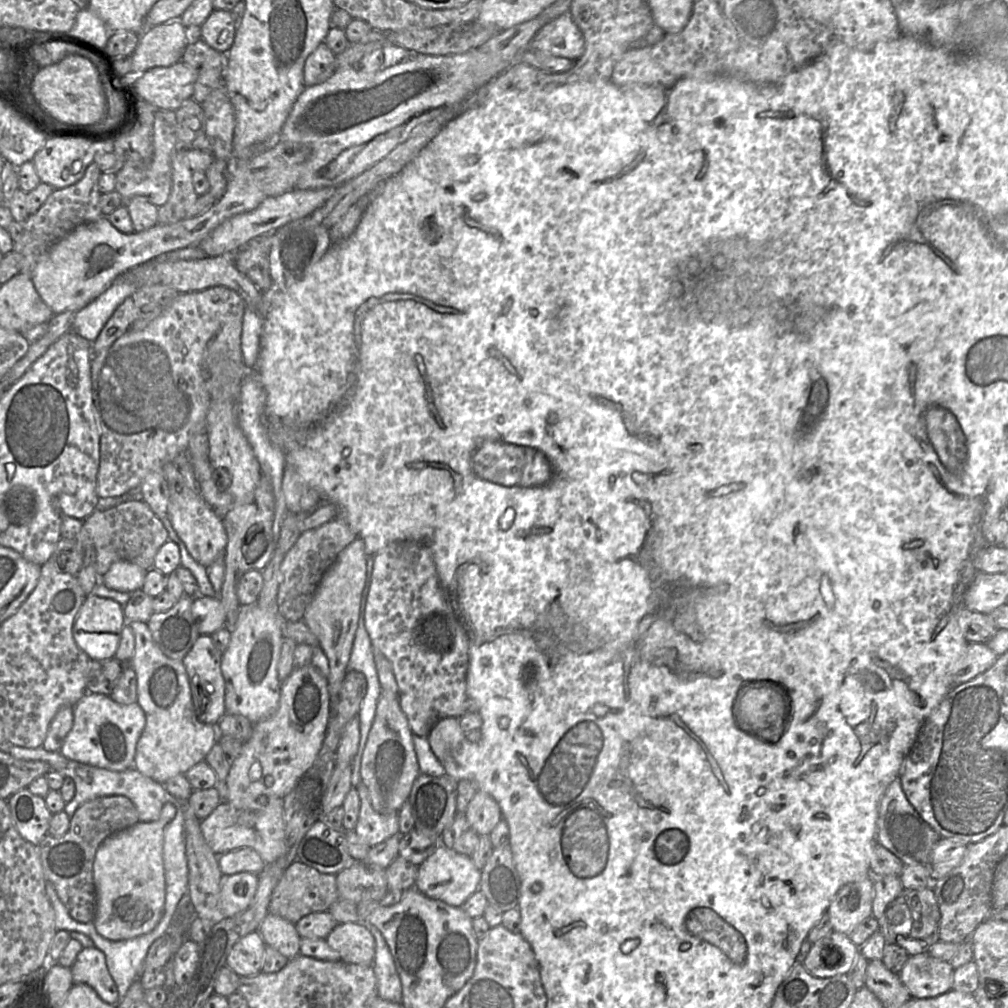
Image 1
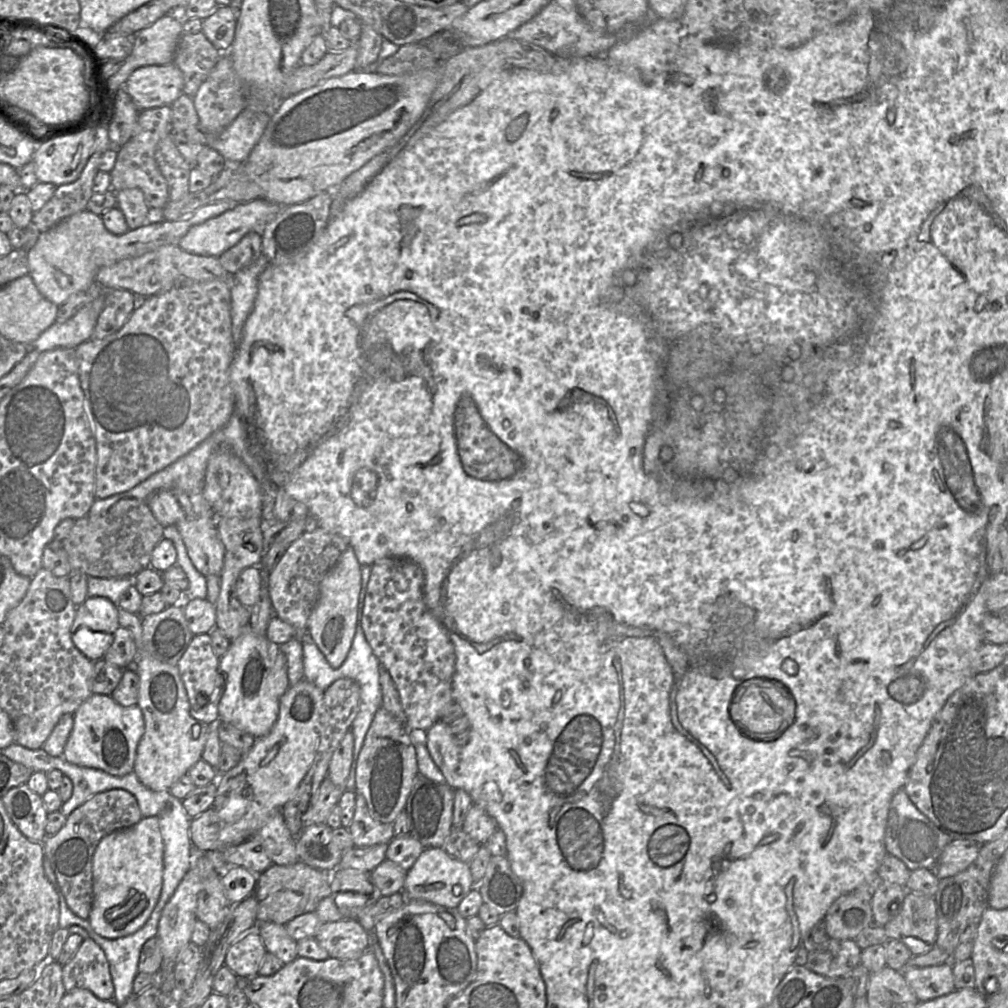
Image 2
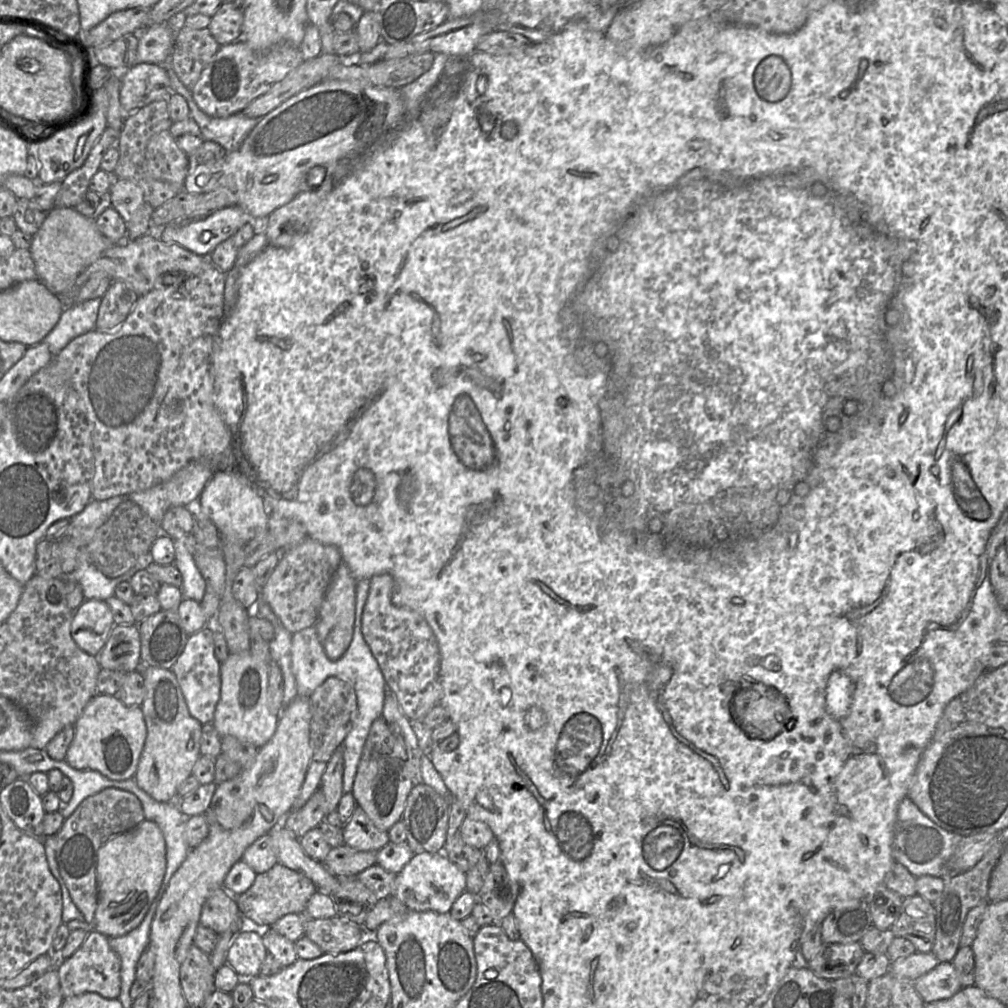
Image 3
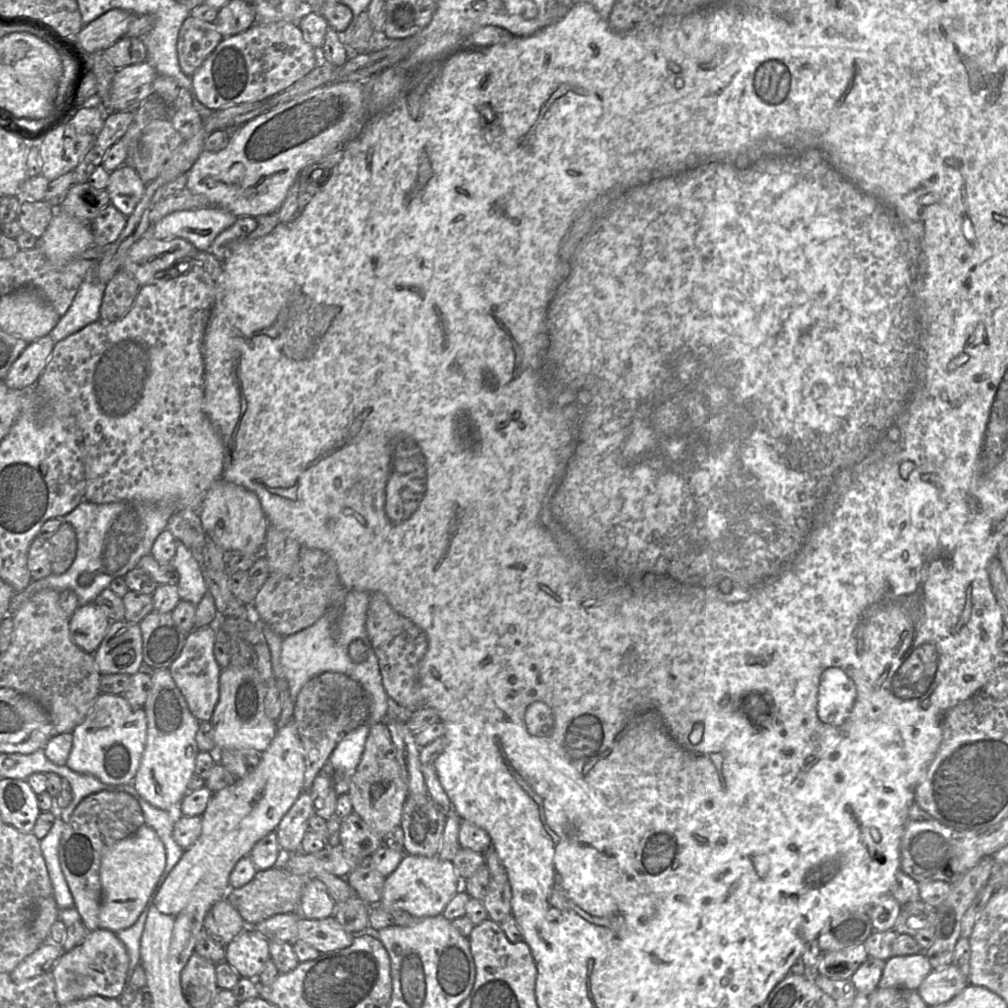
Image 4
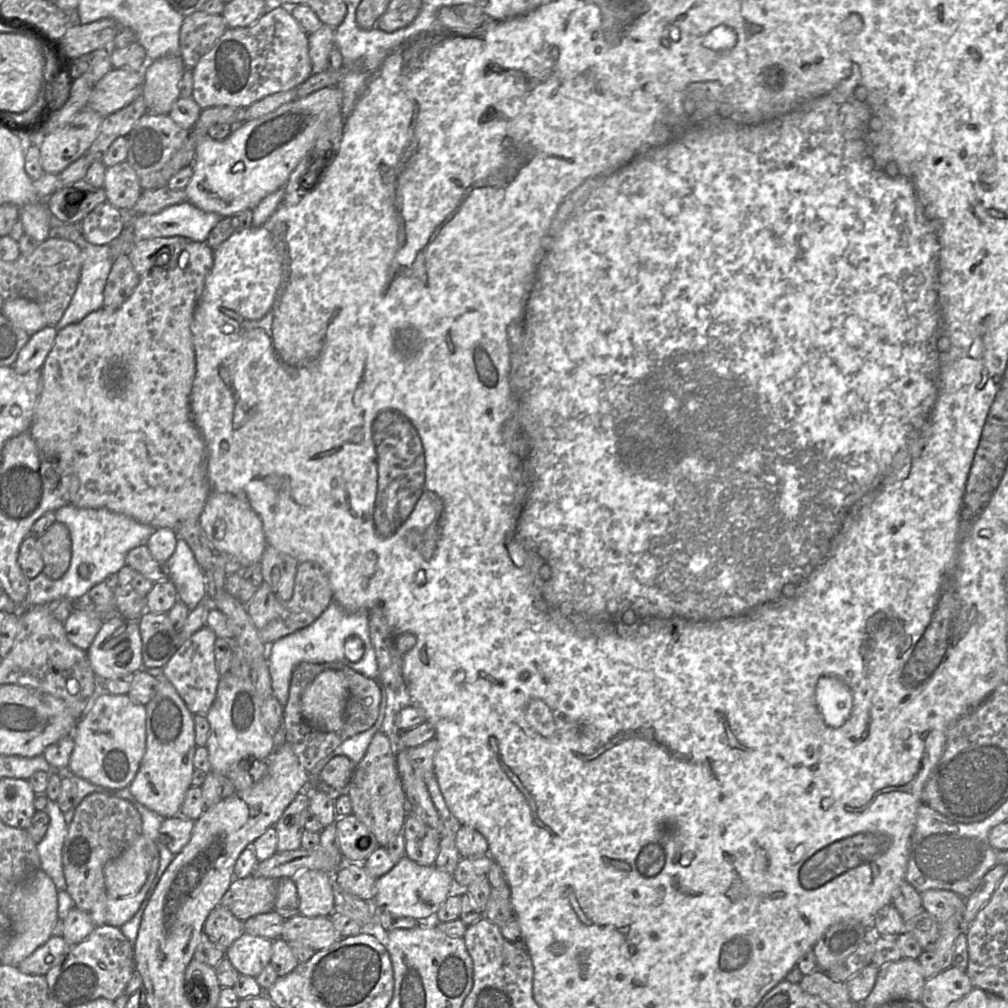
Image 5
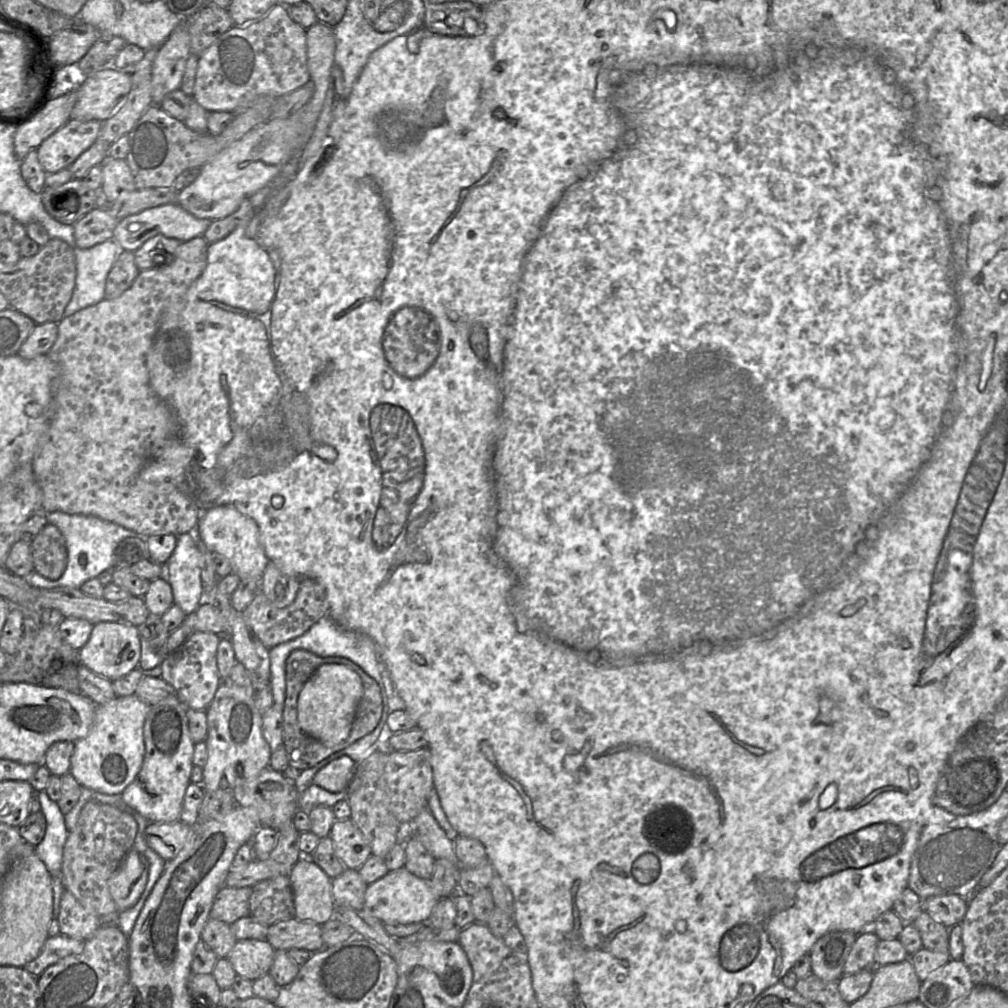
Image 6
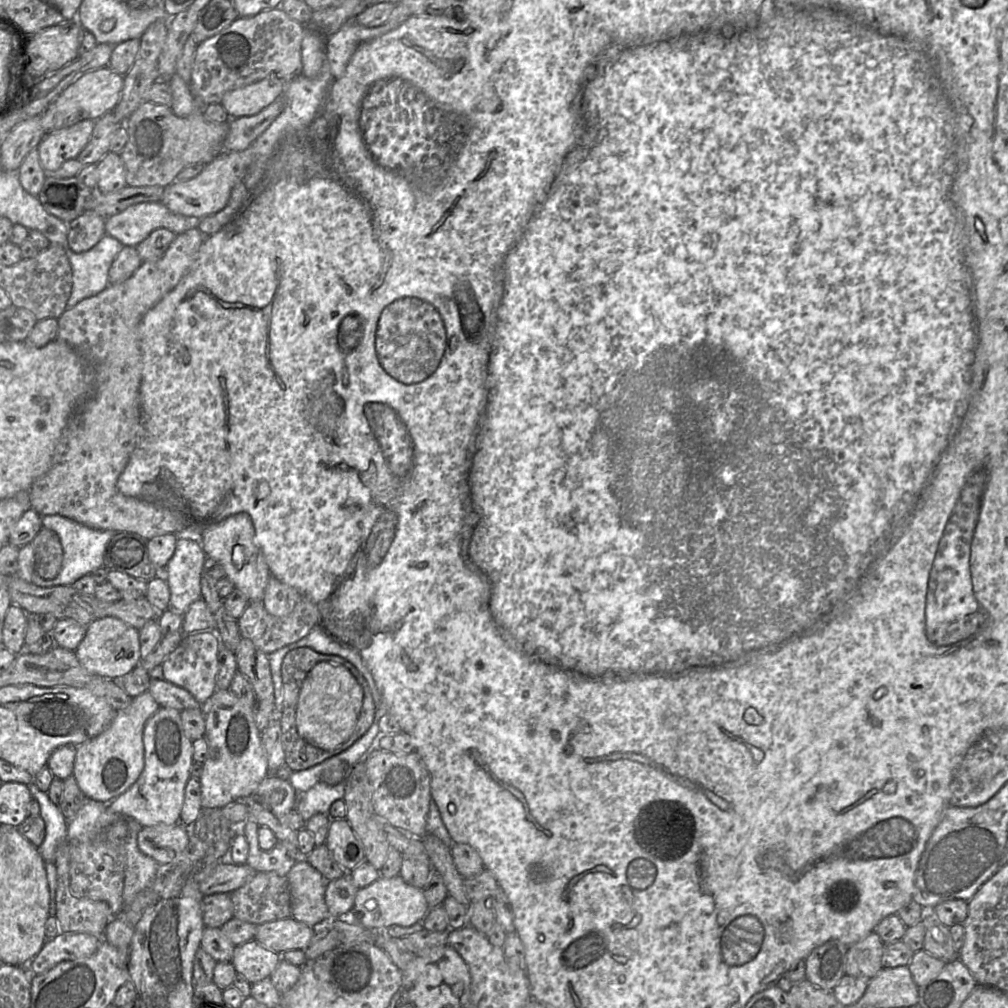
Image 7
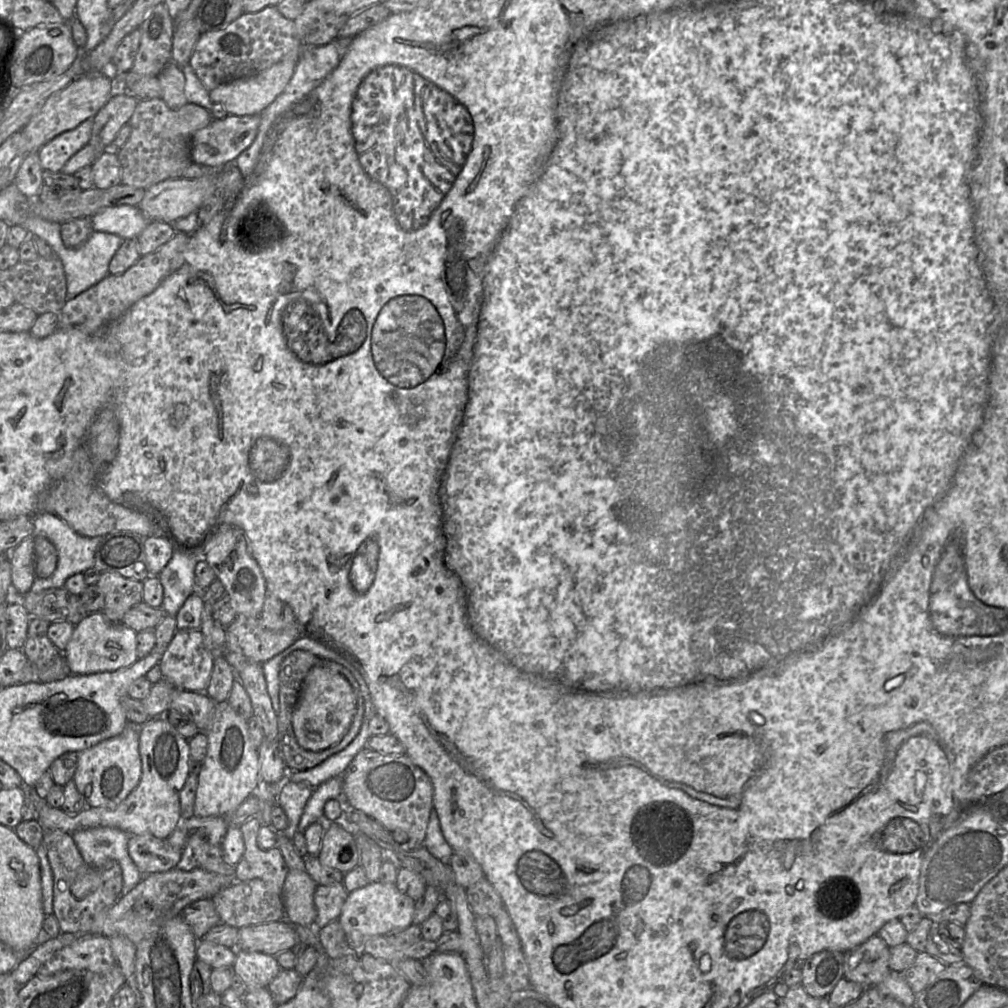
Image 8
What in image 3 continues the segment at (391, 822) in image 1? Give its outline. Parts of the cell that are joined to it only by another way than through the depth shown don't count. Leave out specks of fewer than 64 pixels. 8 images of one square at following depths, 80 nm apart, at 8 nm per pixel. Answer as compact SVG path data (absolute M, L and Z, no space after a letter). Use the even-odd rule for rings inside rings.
M357 805L342 830L344 844L360 851L378 852L389 843L388 831L379 830Z

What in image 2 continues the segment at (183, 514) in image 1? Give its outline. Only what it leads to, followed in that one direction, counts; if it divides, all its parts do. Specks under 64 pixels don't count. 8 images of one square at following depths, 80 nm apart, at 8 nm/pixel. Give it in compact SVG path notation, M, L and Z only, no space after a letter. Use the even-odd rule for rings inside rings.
M185 517L175 526L186 546L195 568L205 577L220 575L223 569L225 547L219 537L217 520Z

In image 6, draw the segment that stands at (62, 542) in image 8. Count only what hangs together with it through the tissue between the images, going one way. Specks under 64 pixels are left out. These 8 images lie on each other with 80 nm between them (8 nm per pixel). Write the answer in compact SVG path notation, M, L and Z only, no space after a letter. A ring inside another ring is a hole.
M61 511L46 513L48 524L55 525L62 533L66 541L68 561L62 576L57 580L49 580L36 571L28 574L27 582L38 588L53 589L68 587L79 589L89 579L113 567L113 554L117 545L128 537L136 537L137 534L120 525L104 521L94 516L80 514L68 514Z

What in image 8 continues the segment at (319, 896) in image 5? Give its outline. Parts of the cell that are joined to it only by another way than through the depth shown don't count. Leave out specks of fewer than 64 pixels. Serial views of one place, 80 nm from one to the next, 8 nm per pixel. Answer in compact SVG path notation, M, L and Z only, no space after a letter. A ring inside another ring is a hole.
M289 870L282 887L285 919L292 925L314 926L316 882L305 870Z

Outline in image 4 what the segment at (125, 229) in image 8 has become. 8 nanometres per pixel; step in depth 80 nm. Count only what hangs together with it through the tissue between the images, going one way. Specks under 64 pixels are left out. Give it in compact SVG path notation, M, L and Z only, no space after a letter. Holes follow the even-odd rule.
M219 207L180 210L152 223L146 235L157 239L182 238L197 250L210 251L213 240L236 220L233 213Z

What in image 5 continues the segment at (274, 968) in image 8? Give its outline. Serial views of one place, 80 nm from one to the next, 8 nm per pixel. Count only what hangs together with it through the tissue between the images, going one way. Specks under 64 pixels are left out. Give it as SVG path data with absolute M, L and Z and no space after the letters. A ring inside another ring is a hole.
M244 932L225 951L240 975L257 977L271 962L273 940Z

